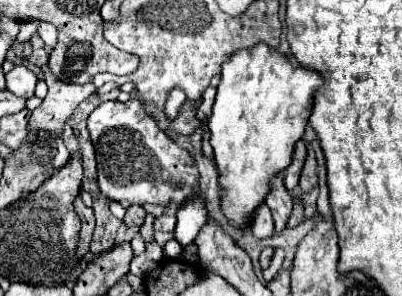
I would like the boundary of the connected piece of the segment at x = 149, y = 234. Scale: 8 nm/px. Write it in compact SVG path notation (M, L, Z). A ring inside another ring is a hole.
M148 213L146 219L144 219L144 225L140 227L140 235L144 239L144 243L150 243L154 239L154 229L152 229L152 223L154 223L154 215Z

